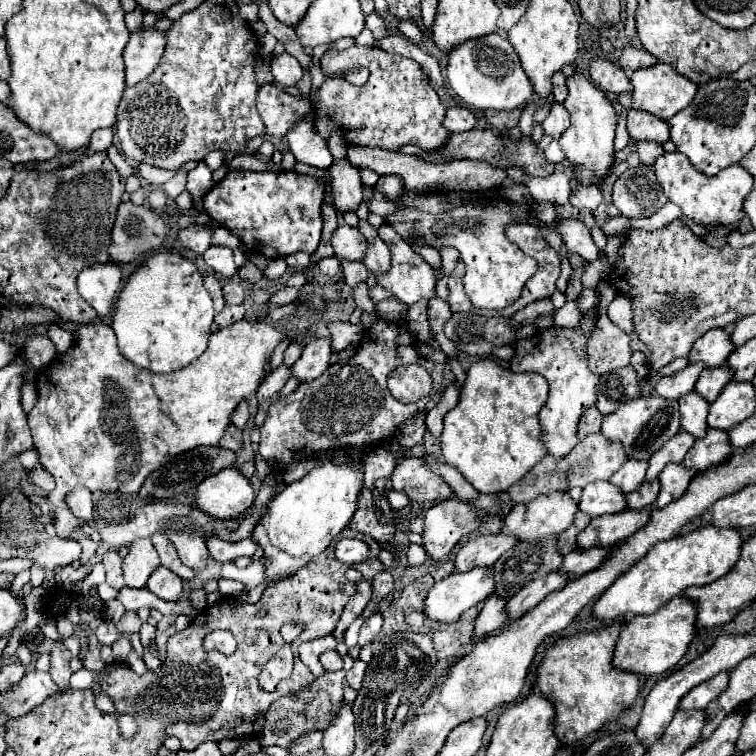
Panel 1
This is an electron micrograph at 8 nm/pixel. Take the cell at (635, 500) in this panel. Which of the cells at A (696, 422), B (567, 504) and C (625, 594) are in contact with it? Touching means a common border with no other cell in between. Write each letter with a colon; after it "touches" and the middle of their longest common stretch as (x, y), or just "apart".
A: apart
B: apart
C: apart

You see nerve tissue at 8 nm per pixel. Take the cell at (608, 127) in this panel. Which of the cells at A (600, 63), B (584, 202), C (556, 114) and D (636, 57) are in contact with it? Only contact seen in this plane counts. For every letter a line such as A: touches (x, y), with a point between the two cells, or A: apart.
A: touches (594, 84)
B: touches (589, 185)
C: touches (568, 121)
D: apart

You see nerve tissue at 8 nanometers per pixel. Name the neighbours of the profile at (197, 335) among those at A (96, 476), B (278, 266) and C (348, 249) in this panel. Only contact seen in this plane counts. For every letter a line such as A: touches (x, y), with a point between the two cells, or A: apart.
A: touches (149, 369)
B: apart
C: apart

